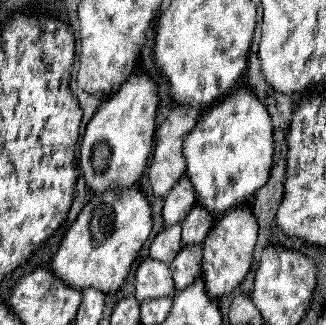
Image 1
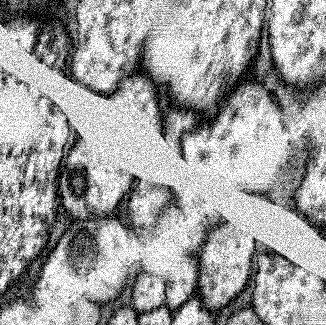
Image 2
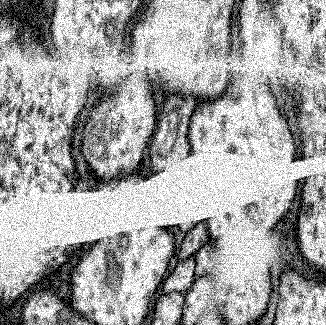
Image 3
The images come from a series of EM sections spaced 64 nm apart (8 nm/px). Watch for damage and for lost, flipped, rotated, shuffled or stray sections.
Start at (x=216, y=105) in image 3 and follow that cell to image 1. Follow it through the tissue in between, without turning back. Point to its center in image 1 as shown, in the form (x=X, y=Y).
(x=229, y=154)

